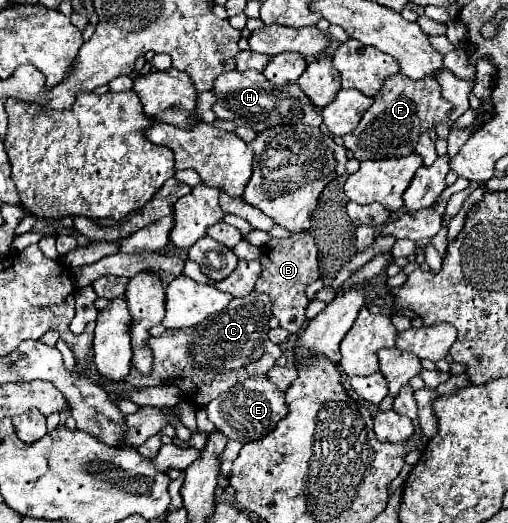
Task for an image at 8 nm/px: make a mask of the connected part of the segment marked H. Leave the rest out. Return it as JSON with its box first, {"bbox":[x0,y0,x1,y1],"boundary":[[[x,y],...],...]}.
{"bbox":[212,69,322,131],"boundary":[[[236,69],[226,71],[214,81],[212,91],[216,95],[216,103],[212,107],[216,113],[216,119],[232,121],[236,127],[248,127],[252,131],[262,131],[272,125],[300,125],[300,123],[312,125],[312,127],[322,125],[320,113],[312,111],[312,103],[308,103],[304,91],[300,91],[296,83],[276,87],[258,71],[244,71],[244,73]]]}

